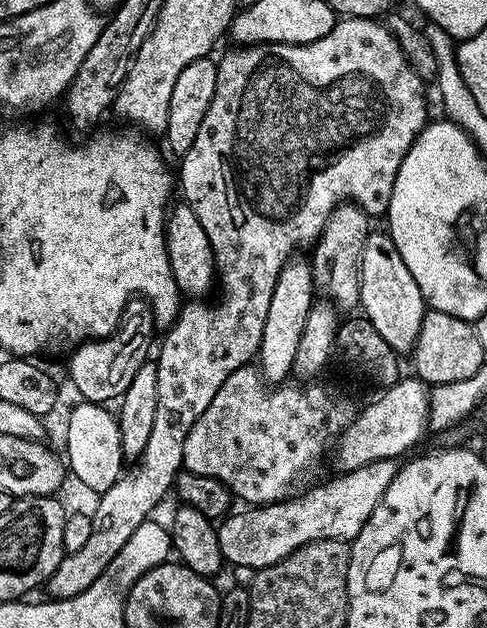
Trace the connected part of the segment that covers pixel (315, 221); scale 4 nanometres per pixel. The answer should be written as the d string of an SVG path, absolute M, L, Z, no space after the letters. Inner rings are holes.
M367 16L337 19L336 25L330 30L330 34L326 34L326 38L318 38L309 44L246 44L233 49L233 52L226 53L222 58L219 57L216 65L218 82L214 90L214 102L210 102L210 110L206 110L206 118L202 118L202 126L198 130L198 138L194 138L194 146L190 146L190 150L179 161L180 172L178 168L178 188L179 191L180 188L184 191L183 203L188 204L190 210L194 210L194 214L198 214L198 222L202 222L202 230L206 230L206 238L210 238L212 252L216 255L218 292L220 288L224 301L221 304L204 304L208 302L196 298L188 302L192 304L185 303L177 314L176 321L172 323L172 327L163 333L164 341L160 344L160 357L155 357L154 360L158 370L158 406L154 413L154 426L150 438L146 441L146 450L142 450L138 463L129 467L120 479L114 482L114 486L110 486L110 490L99 493L97 500L100 501L96 504L96 512L91 513L90 539L84 543L82 550L65 554L58 570L54 570L54 574L46 581L47 595L53 600L74 598L87 590L94 582L94 578L98 578L98 574L102 574L102 570L106 570L106 566L114 562L114 554L118 554L118 550L126 546L130 534L134 534L134 530L138 530L138 526L142 526L142 522L155 513L152 511L159 506L160 499L167 492L173 491L176 474L184 468L184 443L194 422L198 422L198 418L206 414L210 402L214 402L214 394L222 390L222 382L226 382L226 378L230 378L234 370L251 365L260 351L262 326L266 326L266 313L270 311L270 297L274 295L274 282L278 282L278 274L282 274L286 262L293 259L294 254L299 253L296 252L299 248L307 249L315 245L322 234L324 224L339 204L351 202L368 213L369 217L383 217L390 206L390 194L394 190L394 178L398 178L398 166L402 166L402 158L406 158L410 146L430 120L428 100L424 97L425 81L421 80L406 62L392 32L379 19Z

